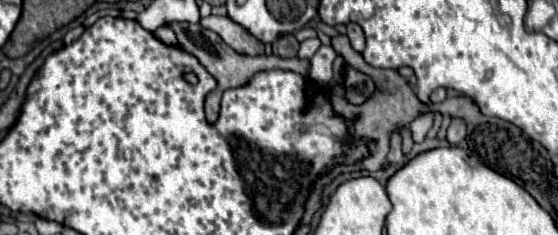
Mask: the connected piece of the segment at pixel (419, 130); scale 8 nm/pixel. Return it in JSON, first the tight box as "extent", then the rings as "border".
{"extent":[409,114,431,144],"border":[[[423,114],[423,116],[415,118],[411,122],[411,126],[409,126],[411,136],[413,136],[413,142],[417,142],[417,144],[423,142],[425,140],[425,134],[429,132],[429,128],[431,128],[431,114]]]}

